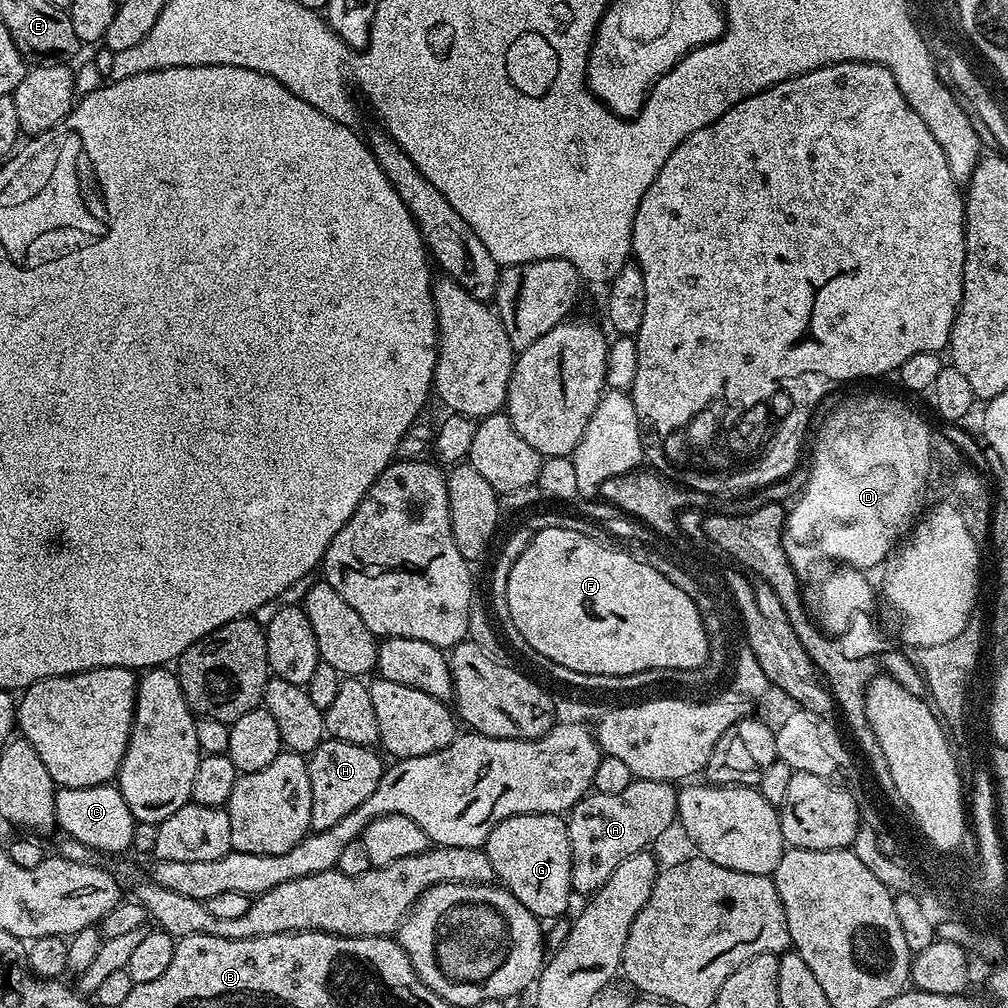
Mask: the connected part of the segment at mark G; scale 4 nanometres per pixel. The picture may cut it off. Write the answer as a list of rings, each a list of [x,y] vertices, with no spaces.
[[[539,812],[538,814],[522,814],[521,816],[511,816],[494,830],[490,830],[488,840],[482,845],[484,853],[488,855],[488,860],[492,868],[496,871],[496,880],[509,892],[526,906],[535,916],[539,916],[541,921],[551,922],[557,916],[565,915],[569,910],[568,899],[574,896],[572,890],[572,855],[570,854],[570,838],[568,837],[568,826],[563,815],[554,812]]]

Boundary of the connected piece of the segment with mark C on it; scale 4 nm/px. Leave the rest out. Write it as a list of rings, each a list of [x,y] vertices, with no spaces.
[[[106,783],[89,788],[57,787],[56,823],[65,837],[76,839],[93,853],[124,854],[132,847],[138,821],[132,817],[130,806],[126,806],[126,798],[122,798],[119,787]]]

